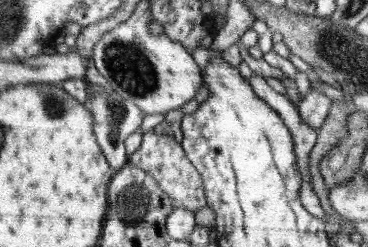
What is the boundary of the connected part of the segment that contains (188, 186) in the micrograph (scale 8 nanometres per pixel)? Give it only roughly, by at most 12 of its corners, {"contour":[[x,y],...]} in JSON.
{"contour":[[166,121],[127,162],[148,172],[174,209],[207,205],[200,173]]}

